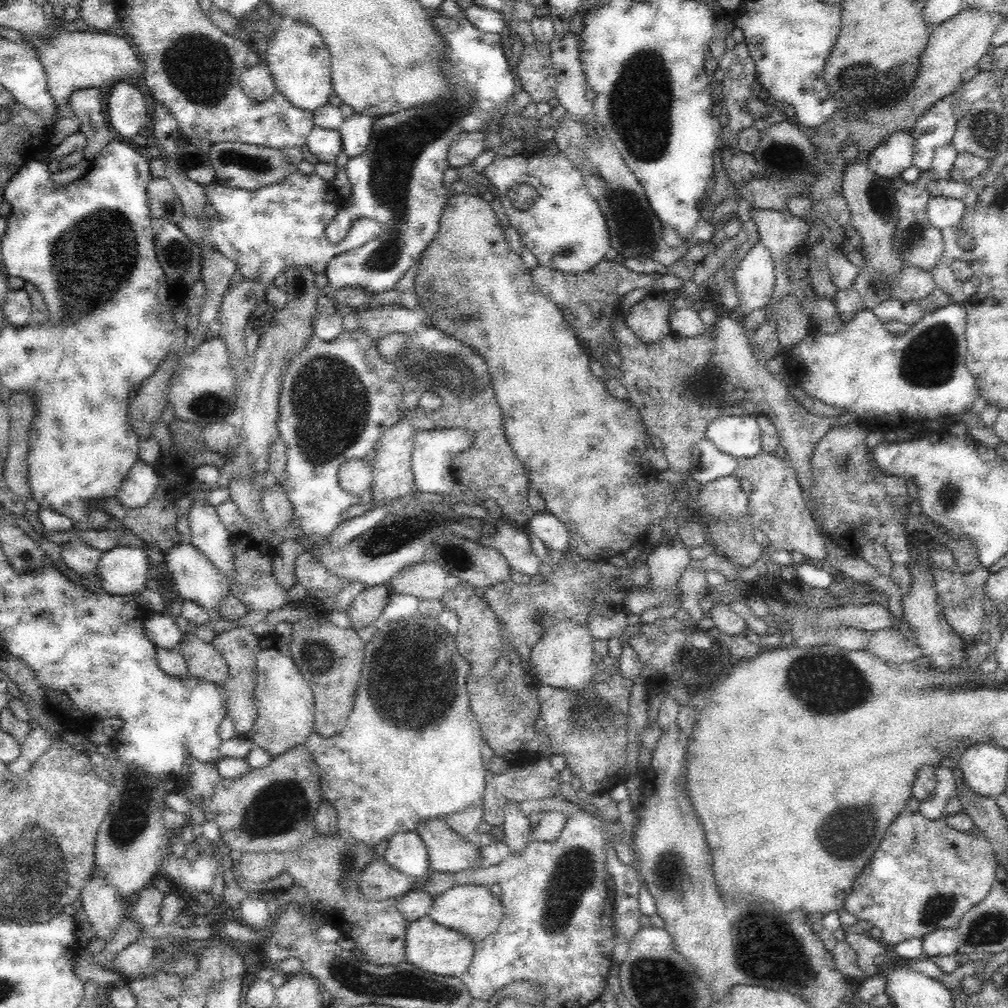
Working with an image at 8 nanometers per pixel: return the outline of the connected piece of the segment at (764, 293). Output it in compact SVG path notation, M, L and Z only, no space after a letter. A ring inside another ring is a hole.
M760 241L738 262L733 277L741 303L736 311L738 319L742 321L752 311L768 305L775 288L775 269L772 253Z

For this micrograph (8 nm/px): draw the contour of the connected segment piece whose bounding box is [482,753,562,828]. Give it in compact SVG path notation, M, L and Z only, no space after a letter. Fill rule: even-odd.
M541 753L538 757L522 766L509 766L503 774L487 772L483 794L484 817L483 821L498 828L504 823L504 814L510 804L519 804L526 800L547 799L559 795L562 782L560 772L551 765L549 755Z

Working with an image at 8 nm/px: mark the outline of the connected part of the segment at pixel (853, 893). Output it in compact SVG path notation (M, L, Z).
M904 811L896 820L894 824L888 827L885 832L884 840L882 844L878 846L878 850L874 851L872 855L872 860L863 868L863 872L860 872L860 876L856 878L854 884L852 884L852 889L849 894L844 898L843 904L845 910L848 910L850 914L853 914L858 922L861 920L868 920L872 922L873 926L880 928L882 932L881 942L884 944L898 944L903 940L910 940L911 938L923 938L928 933L934 932L936 929L956 929L962 917L975 905L978 904L986 895L990 893L992 889L992 884L995 880L995 874L997 869L998 861L996 860L996 855L992 850L992 845L990 841L977 831L960 832L958 830L952 829L943 819L942 820L929 820L925 818L919 811L917 812L906 812Z

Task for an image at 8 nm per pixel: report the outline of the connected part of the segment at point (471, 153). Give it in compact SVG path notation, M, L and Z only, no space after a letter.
M484 129L476 132L461 132L447 152L450 167L459 169L484 152Z

